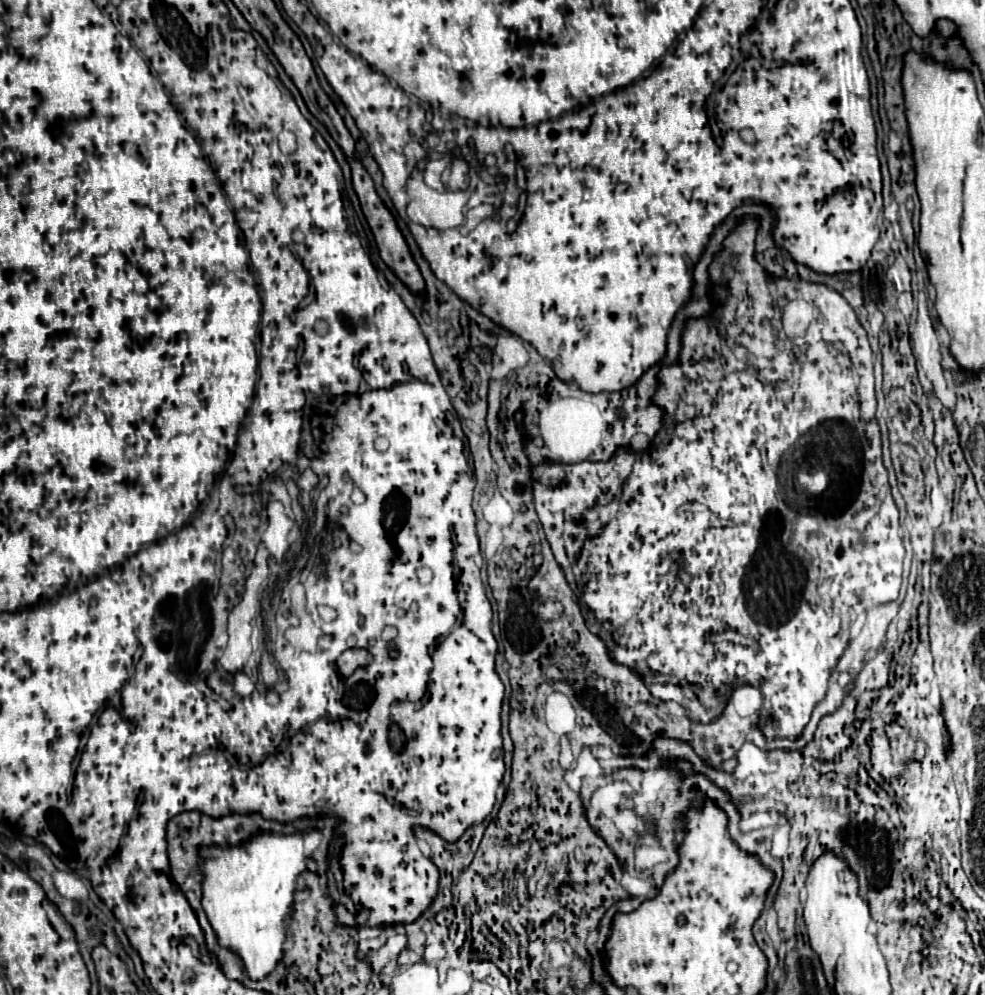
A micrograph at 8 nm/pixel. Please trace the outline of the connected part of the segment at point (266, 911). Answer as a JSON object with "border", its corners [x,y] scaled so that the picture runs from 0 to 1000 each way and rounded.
{"border":[[[301,835],[296,839],[278,839],[268,837],[260,839],[258,843],[250,845],[248,849],[225,853],[225,851],[213,851],[213,855],[205,855],[205,877],[209,879],[209,895],[205,895],[205,912],[209,912],[209,920],[221,936],[221,944],[225,944],[227,952],[238,952],[242,960],[246,960],[250,968],[250,978],[254,984],[268,984],[286,964],[288,948],[290,948],[290,920],[296,916],[298,908],[298,887],[301,881],[315,873],[321,875],[321,865],[311,861],[307,845],[313,835]]]}

